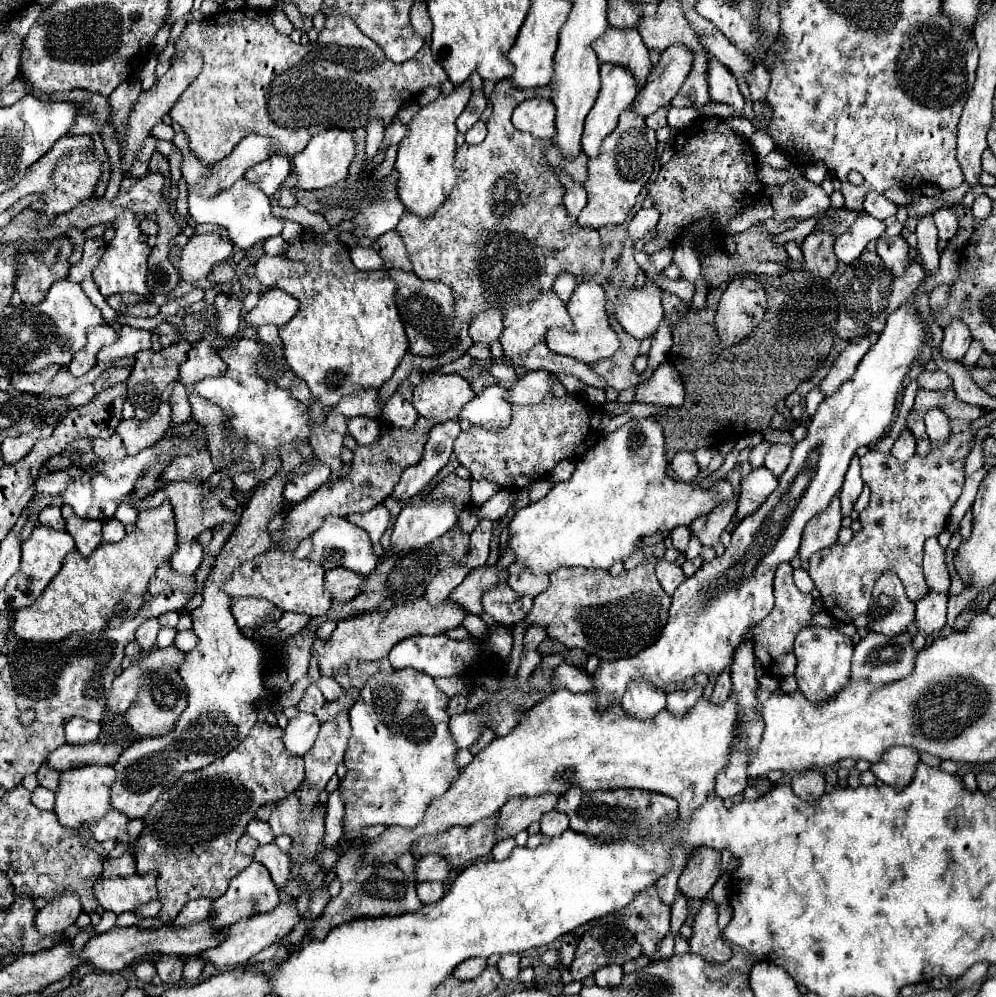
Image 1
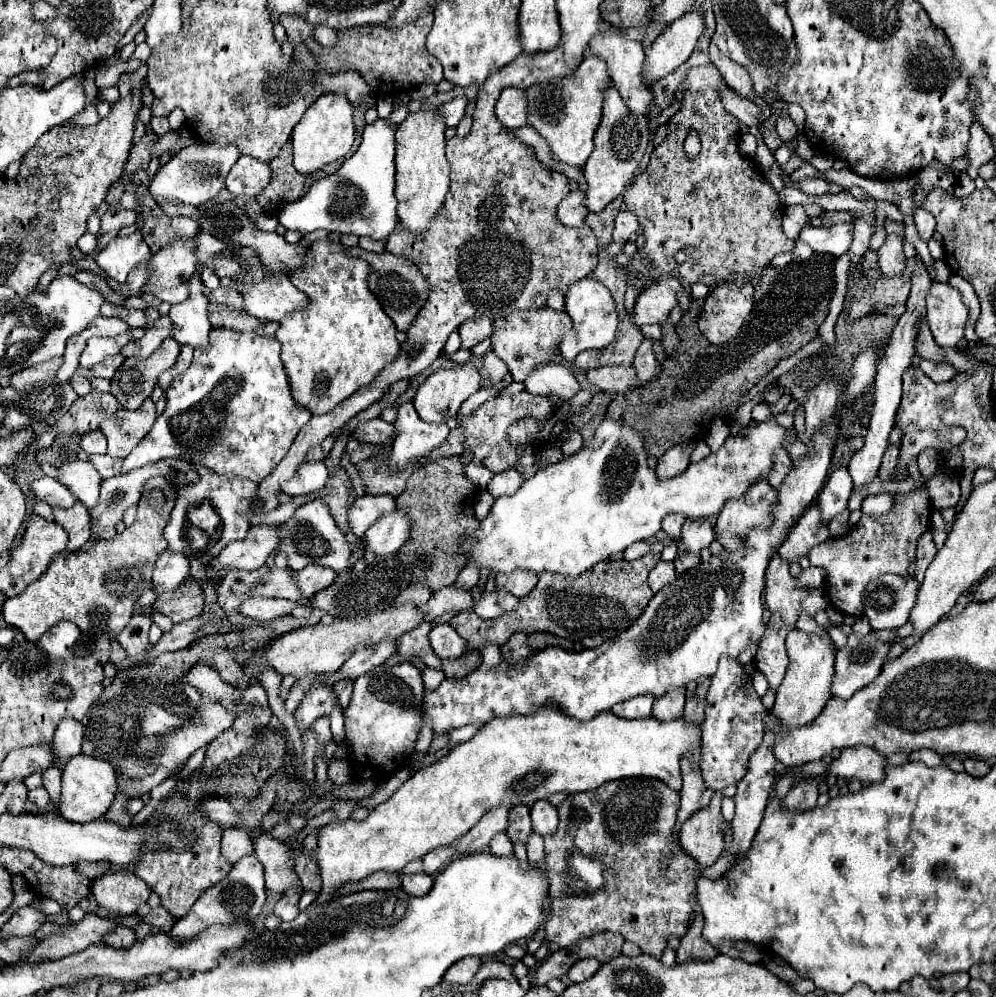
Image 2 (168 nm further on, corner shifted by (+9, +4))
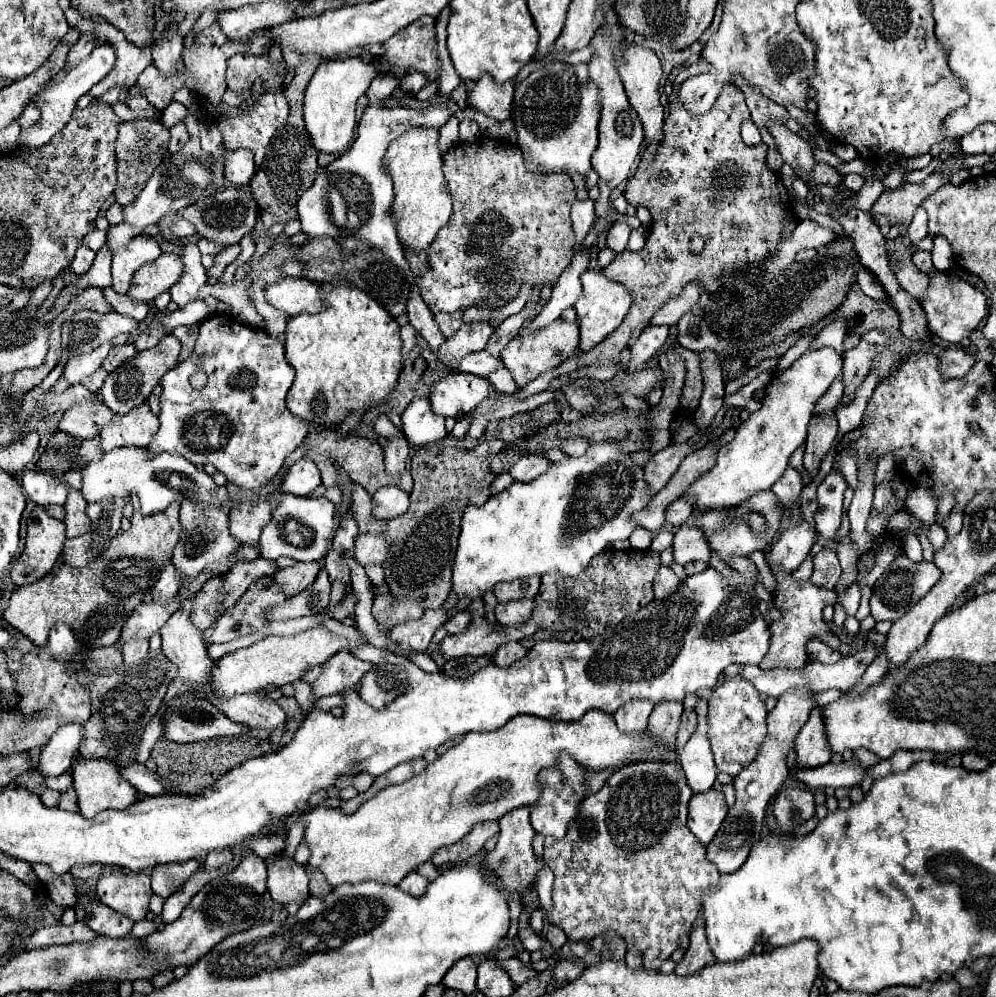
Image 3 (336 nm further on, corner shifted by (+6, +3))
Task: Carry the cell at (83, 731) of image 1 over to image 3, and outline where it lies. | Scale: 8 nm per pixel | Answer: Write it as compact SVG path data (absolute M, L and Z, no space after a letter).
M78 723L62 725L42 749L38 771L48 777L64 775L70 771L70 765L78 755L78 747L82 743L82 733L82 725Z

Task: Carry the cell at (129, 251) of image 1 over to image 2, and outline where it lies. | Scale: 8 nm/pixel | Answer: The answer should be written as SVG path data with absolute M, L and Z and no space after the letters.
M139 230L125 238L117 236L101 252L95 254L95 260L103 268L103 272L119 284L123 284L127 280L127 274L135 266L139 266L141 262L145 262L149 258L151 258L151 250L145 244Z

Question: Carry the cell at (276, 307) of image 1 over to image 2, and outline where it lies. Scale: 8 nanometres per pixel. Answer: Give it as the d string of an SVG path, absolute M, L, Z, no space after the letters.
M273 274L269 280L253 282L245 296L245 310L259 320L279 322L287 314L303 310L309 298L297 290L287 274Z

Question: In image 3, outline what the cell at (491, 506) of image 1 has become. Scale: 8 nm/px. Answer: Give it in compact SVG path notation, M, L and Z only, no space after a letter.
M522 455L510 469L510 477L520 483L530 483L538 475L542 475L550 467L550 461L546 461L542 455Z

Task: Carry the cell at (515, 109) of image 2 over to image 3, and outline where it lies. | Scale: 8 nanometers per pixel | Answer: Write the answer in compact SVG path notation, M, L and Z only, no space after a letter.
M482 75L474 89L468 93L468 103L496 121L506 121L512 115L514 83L506 81L502 85L494 83L490 75Z

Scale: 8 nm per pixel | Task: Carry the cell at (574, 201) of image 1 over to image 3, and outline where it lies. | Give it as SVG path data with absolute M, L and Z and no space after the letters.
M592 199L574 201L574 205L572 205L572 225L574 225L574 233L576 233L578 241L582 241L588 235L592 223L594 223L594 201Z

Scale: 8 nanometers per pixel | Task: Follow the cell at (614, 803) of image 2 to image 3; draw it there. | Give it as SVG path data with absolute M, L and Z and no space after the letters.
M650 761L650 763L634 763L630 767L622 767L618 769L612 777L610 777L610 821L606 825L606 819L608 819L608 783L594 795L586 797L580 807L578 807L578 813L576 817L570 821L568 825L568 833L564 839L560 841L546 841L544 845L544 861L548 863L548 867L554 871L554 889L552 889L552 909L546 913L546 921L550 925L556 925L560 927L568 941L586 941L586 939L592 939L600 933L608 933L608 931L614 931L618 933L626 945L630 949L638 949L642 951L642 965L646 969L660 969L660 965L670 959L670 955L678 949L678 947L688 947L688 937L690 937L690 931L692 931L692 925L698 917L698 909L702 907L702 893L704 889L708 891L710 887L714 887L718 883L718 869L706 859L706 849L698 843L698 839L690 833L690 829L686 827L686 813L688 813L688 801L692 797L692 791L686 783L686 777L684 777L684 771L678 763L658 763L658 761Z

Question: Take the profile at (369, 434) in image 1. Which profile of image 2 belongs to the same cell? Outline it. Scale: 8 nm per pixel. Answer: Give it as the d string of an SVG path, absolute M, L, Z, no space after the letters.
M375 418L375 420L369 420L369 422L361 422L355 430L355 436L359 442L373 442L373 444L391 444L393 442L393 434L395 432L395 426L381 420L381 418Z

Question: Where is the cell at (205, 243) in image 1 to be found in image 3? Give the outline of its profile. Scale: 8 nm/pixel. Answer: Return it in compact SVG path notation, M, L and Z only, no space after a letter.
M162 253L154 263L148 263L138 269L138 275L134 275L134 283L128 295L136 301L152 303L158 295L170 291L170 287L178 283L182 271L184 261L178 253Z

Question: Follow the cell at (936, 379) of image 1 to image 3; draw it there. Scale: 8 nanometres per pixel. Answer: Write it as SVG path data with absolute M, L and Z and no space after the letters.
M944 349L938 355L938 371L942 379L960 379L964 377L974 365L974 357L964 353L962 349Z

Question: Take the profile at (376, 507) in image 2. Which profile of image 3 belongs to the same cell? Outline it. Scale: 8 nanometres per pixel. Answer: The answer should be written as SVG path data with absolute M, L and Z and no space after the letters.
M382 487L372 495L372 517L374 519L392 519L402 515L408 509L408 493L398 487Z

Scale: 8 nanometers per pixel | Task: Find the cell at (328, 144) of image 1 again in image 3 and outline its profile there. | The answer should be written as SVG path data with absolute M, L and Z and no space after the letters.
M360 59L328 61L318 65L304 97L304 123L316 151L342 155L352 145L356 127L356 101L366 93L374 75L378 75L376 67Z

